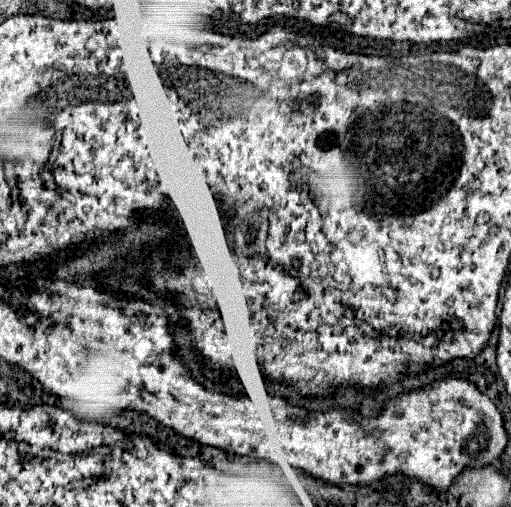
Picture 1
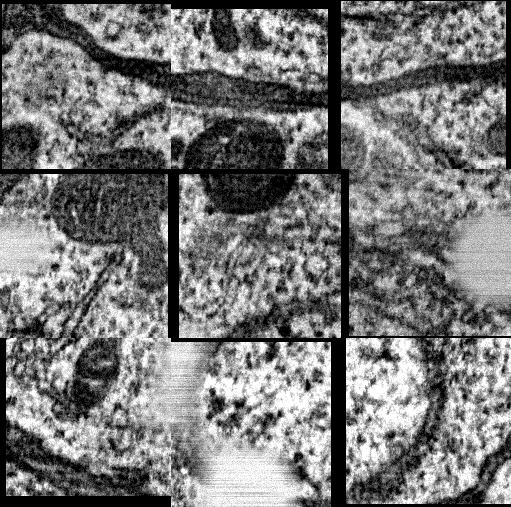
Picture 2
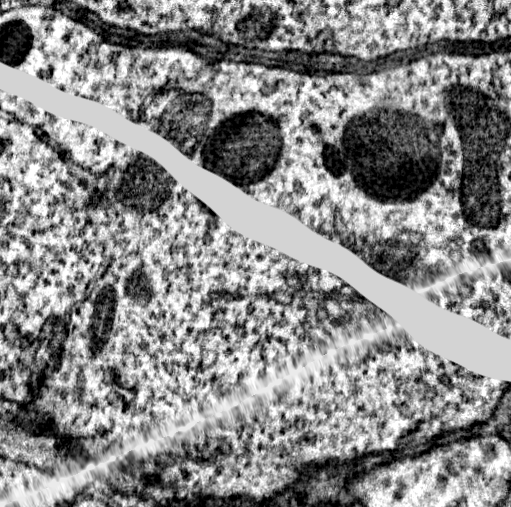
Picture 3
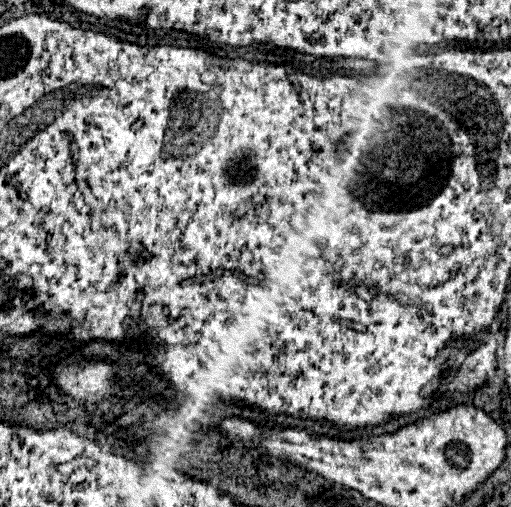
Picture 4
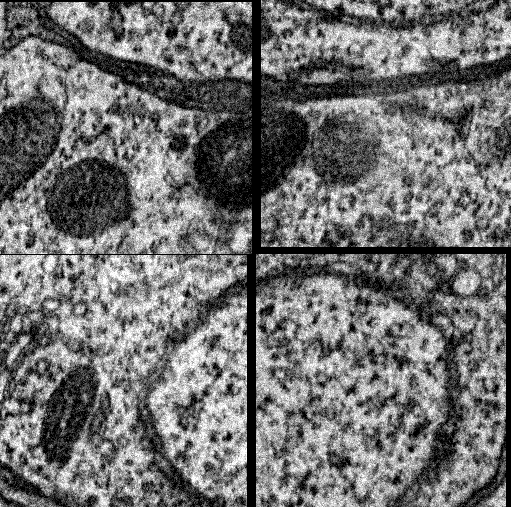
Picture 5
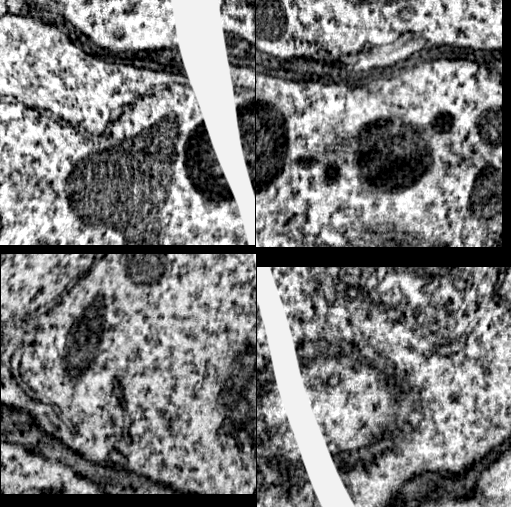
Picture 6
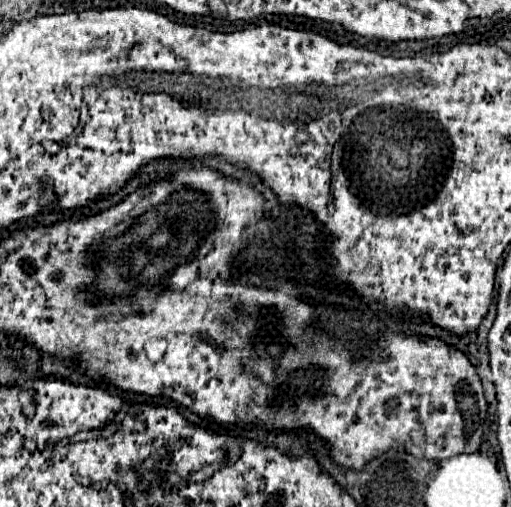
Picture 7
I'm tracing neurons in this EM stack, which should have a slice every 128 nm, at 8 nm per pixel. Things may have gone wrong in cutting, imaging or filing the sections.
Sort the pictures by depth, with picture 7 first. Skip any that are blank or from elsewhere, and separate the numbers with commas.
7, 1, 4, 3, 6, 2, 5

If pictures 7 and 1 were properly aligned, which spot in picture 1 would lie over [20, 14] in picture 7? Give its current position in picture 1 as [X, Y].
[8, 18]

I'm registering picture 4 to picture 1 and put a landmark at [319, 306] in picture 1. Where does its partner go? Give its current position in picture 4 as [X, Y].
[312, 304]

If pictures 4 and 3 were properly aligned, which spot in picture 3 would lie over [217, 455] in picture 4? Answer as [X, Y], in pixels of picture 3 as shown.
[215, 472]

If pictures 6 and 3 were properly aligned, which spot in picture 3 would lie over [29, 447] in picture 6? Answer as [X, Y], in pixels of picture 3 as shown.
[25, 480]

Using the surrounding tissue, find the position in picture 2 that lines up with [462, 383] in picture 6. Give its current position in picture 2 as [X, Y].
[455, 371]

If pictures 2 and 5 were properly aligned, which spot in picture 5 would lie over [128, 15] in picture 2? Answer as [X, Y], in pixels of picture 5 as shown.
[122, 13]

